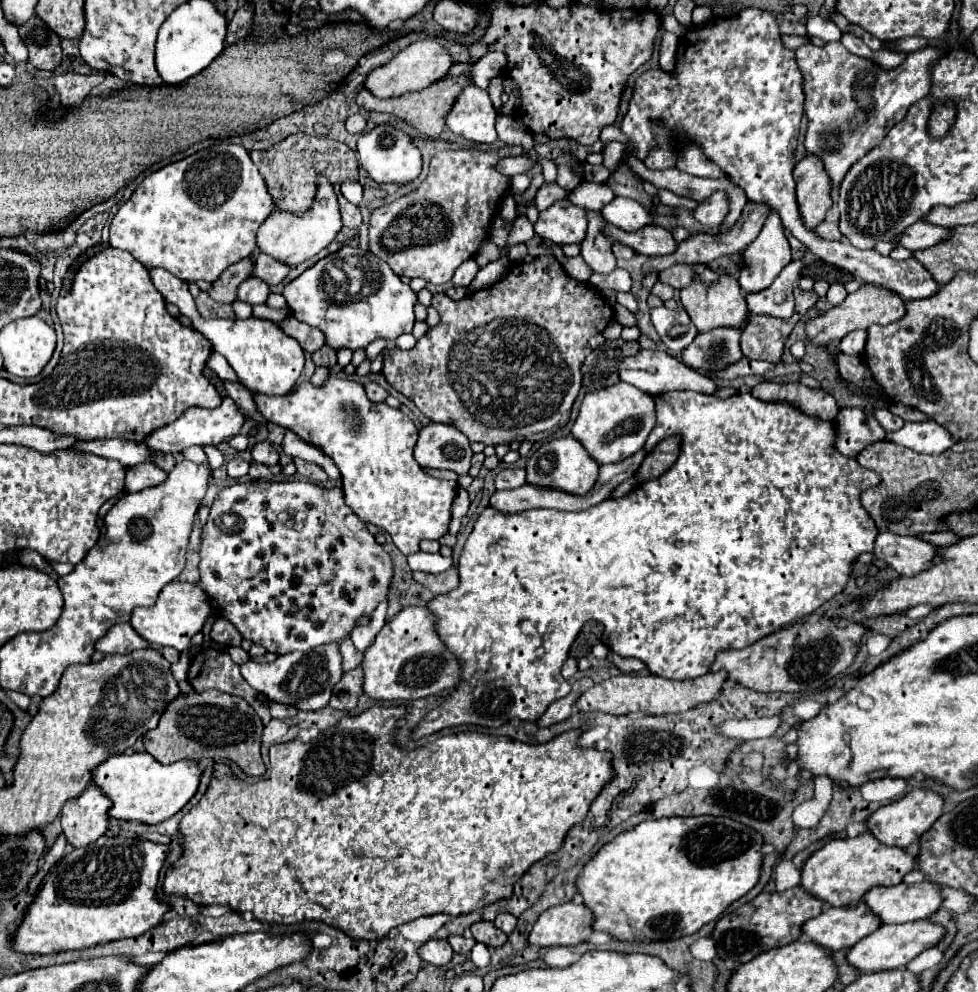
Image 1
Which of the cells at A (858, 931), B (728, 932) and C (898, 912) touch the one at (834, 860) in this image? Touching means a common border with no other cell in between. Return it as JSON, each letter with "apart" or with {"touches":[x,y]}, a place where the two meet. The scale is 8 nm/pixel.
{"A":{"touches":[843,906]},"B":{"touches":[811,894]},"C":{"touches":[880,885]}}

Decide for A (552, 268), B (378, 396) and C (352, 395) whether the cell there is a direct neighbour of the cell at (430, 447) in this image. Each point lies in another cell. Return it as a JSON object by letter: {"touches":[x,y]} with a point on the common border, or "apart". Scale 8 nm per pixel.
{"A":{"touches":[454,426]},"B":"apart","C":{"touches":[413,452]}}

